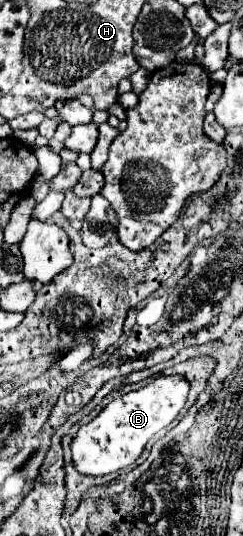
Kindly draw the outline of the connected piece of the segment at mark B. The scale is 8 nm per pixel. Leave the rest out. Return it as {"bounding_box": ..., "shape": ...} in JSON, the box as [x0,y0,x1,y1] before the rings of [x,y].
{"bounding_box":[71,377,189,475],"shape":[[[157,377],[147,387],[121,395],[105,405],[95,419],[81,425],[71,441],[71,459],[75,471],[81,475],[107,475],[119,469],[127,469],[137,461],[145,443],[165,429],[177,413],[183,409],[189,393],[189,383],[179,377]]]}

